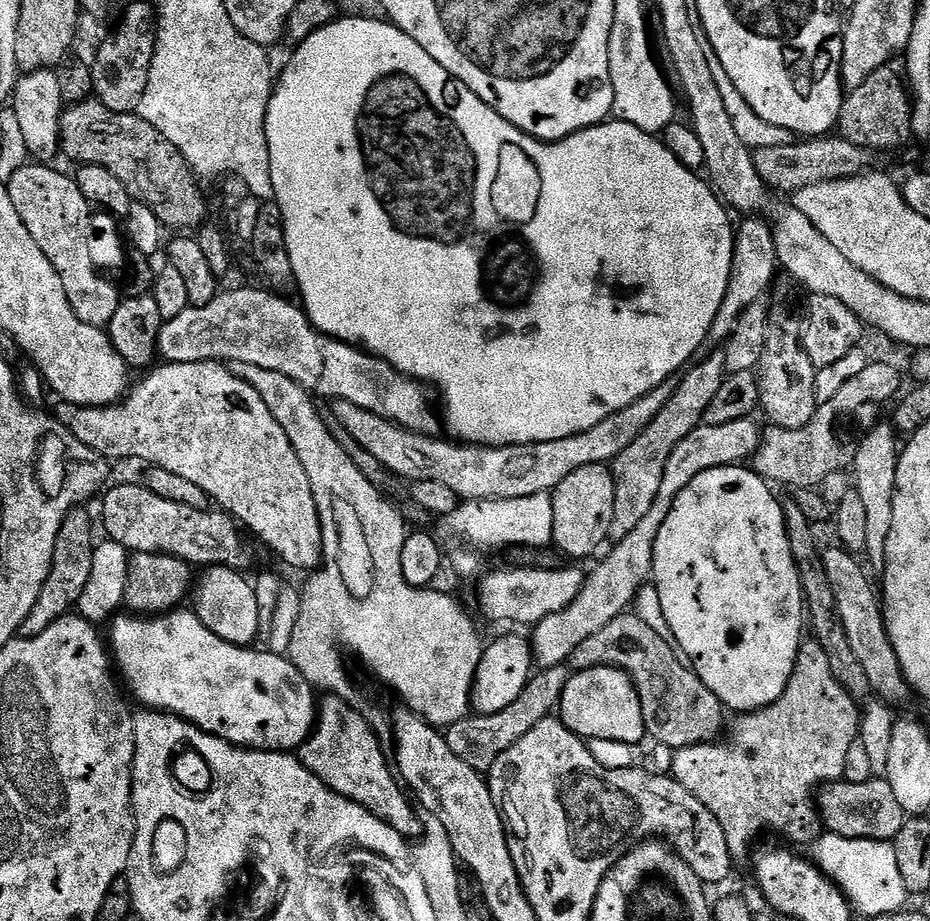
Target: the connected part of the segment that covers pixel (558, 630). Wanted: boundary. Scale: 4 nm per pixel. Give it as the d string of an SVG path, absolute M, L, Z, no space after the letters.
M741 418L726 422L722 426L714 426L713 428L705 427L703 431L695 437L694 443L691 445L690 454L686 455L682 463L676 470L668 470L668 476L663 476L661 487L648 508L645 517L635 521L630 527L630 532L613 548L612 552L589 574L585 577L584 588L581 590L577 600L564 611L555 613L545 618L545 620L533 627L533 636L530 636L530 643L533 648L535 663L544 670L554 670L561 667L560 664L567 663L575 650L578 639L588 639L594 634L603 632L609 626L610 622L617 618L620 614L625 613L631 606L629 606L639 594L642 586L653 577L653 546L656 543L657 536L660 533L661 527L666 522L666 518L675 508L679 497L678 494L691 482L692 479L703 477L704 473L710 471L712 468L731 468L733 466L740 466L749 458L752 458L757 449L761 445L762 428L761 425L756 425L751 418Z

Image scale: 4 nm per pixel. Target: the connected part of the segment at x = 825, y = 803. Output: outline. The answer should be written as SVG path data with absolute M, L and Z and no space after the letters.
M845 778L829 783L823 792L819 795L818 806L822 811L823 827L829 833L848 839L892 842L904 829L906 813L887 779L854 782Z

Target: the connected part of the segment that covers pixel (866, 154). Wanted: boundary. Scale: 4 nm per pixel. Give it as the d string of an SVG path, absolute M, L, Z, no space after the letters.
M808 138L778 149L755 149L754 159L758 174L769 189L780 192L803 193L806 186L818 186L827 180L848 180L865 175L873 166L873 153L859 148L843 138Z

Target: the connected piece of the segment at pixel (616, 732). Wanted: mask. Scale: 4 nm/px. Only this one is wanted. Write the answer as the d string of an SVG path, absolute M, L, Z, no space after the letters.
M619 667L589 668L570 675L558 705L559 719L585 741L613 740L616 744L636 744L646 736L646 704L627 672Z

